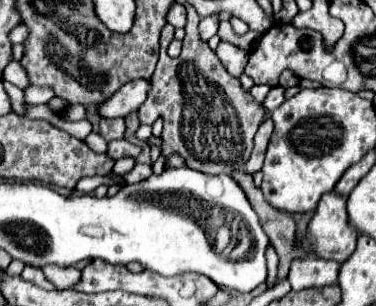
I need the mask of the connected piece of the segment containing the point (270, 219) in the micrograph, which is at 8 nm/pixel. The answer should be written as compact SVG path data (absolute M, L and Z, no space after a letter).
M243 169L233 171L231 177L235 181L239 181L239 187L245 191L251 207L259 215L263 231L267 233L267 237L271 239L271 245L275 247L275 251L279 255L279 273L275 279L275 285L277 285L287 277L291 261L295 257L305 257L305 251L301 247L295 247L295 221L289 213L271 207L265 201L261 189L253 183L253 177L247 175Z

